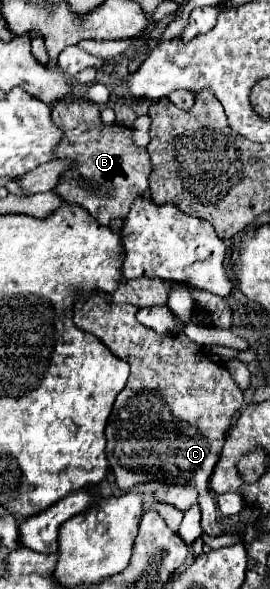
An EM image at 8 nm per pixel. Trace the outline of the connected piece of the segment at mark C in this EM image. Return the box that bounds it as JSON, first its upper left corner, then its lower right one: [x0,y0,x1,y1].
[74,294,242,536]

